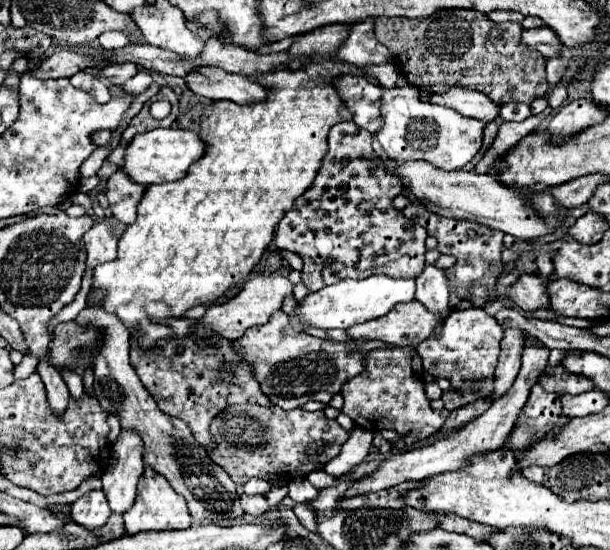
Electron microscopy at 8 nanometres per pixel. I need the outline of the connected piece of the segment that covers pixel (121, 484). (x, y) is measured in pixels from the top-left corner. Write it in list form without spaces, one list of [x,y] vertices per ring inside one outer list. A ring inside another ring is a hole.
[[[121,429],[113,443],[107,471],[101,475],[103,493],[113,513],[123,515],[135,501],[135,485],[143,473],[143,439],[133,429]]]

